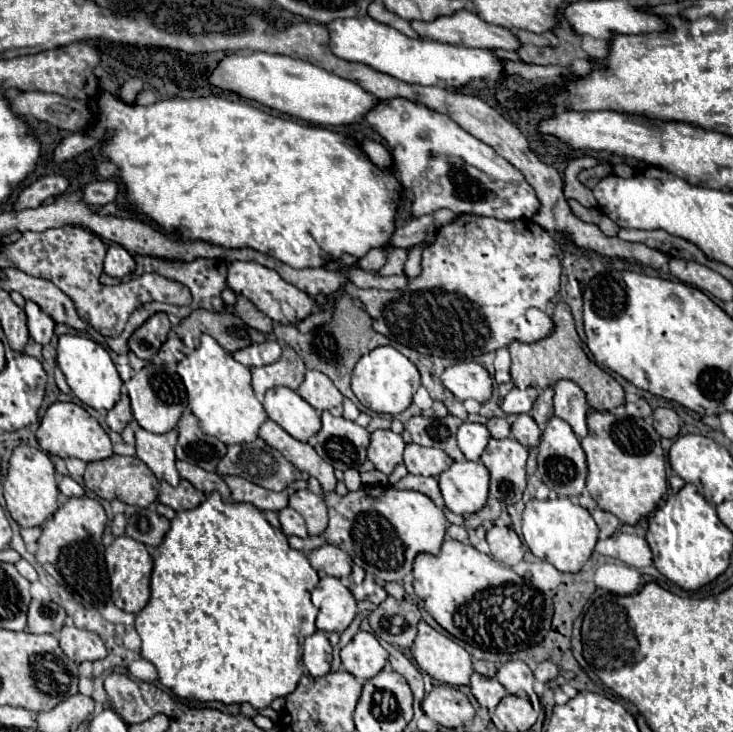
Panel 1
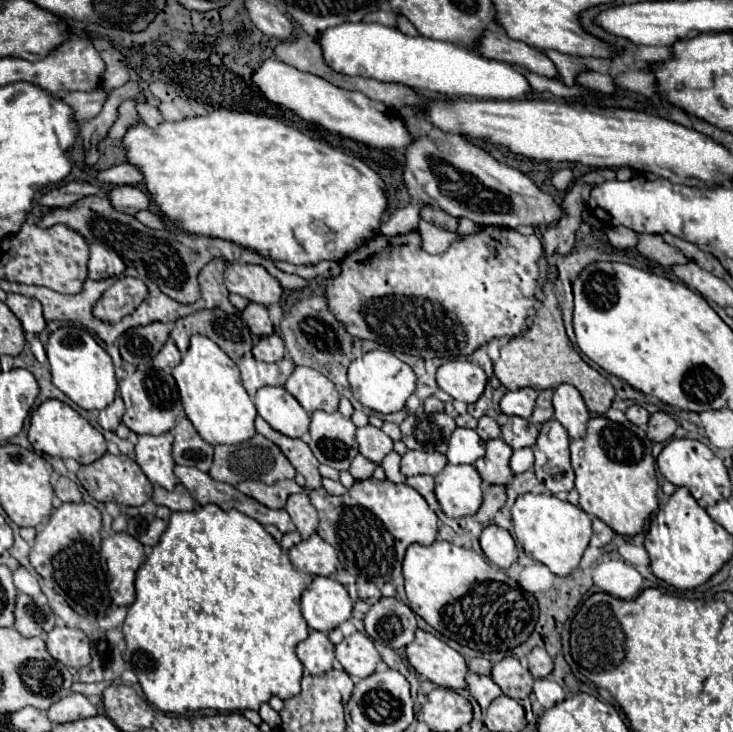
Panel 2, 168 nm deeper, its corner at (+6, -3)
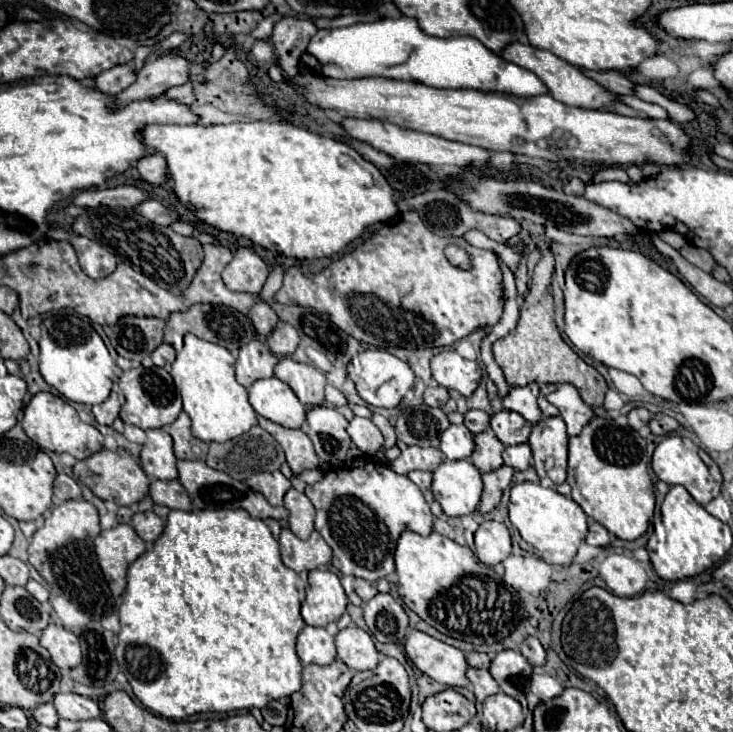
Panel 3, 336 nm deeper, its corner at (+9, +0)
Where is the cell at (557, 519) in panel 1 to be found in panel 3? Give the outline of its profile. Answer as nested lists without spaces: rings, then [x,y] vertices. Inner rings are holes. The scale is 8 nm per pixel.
[[[529,481],[511,487],[509,519],[523,541],[534,548],[534,554],[549,565],[571,565],[577,547],[587,537],[587,515],[573,499]]]

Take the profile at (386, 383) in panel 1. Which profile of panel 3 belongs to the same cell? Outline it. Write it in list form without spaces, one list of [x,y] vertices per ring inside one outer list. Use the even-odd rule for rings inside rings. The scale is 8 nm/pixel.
[[[370,347],[361,351],[349,362],[347,372],[357,387],[359,397],[373,407],[397,407],[415,381],[415,373],[411,371],[411,367],[385,348]]]

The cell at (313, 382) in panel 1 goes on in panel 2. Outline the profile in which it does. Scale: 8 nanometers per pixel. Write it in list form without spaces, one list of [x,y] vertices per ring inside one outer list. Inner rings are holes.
[[[296,366],[294,372],[288,376],[284,388],[302,404],[306,412],[324,410],[324,412],[336,412],[340,394],[336,386],[318,370]]]

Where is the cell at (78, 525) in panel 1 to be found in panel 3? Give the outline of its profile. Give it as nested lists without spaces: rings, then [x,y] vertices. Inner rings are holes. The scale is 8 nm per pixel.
[[[55,480],[53,490],[51,507],[42,517],[35,521],[17,521],[19,529],[29,541],[27,564],[39,571],[39,575],[49,583],[53,595],[59,595],[52,598],[52,606],[60,620],[63,621],[74,615],[76,610],[83,609],[91,619],[99,621],[105,613],[111,611],[111,591],[103,581],[93,547],[93,541],[101,531],[99,513],[95,505],[83,501],[82,490],[81,497],[73,501],[61,501],[55,495]]]

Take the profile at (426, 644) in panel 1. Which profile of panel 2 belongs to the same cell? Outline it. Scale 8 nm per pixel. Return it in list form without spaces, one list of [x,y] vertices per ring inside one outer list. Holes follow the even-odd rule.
[[[416,630],[414,642],[406,646],[406,658],[422,678],[442,688],[466,688],[464,678],[468,668],[462,654],[438,640],[434,634]]]

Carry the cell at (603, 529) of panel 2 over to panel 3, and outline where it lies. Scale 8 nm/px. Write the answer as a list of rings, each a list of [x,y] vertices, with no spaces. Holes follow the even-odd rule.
[[[589,519],[589,535],[585,539],[589,545],[597,545],[597,547],[607,547],[609,545],[609,531],[599,525],[595,519]]]

